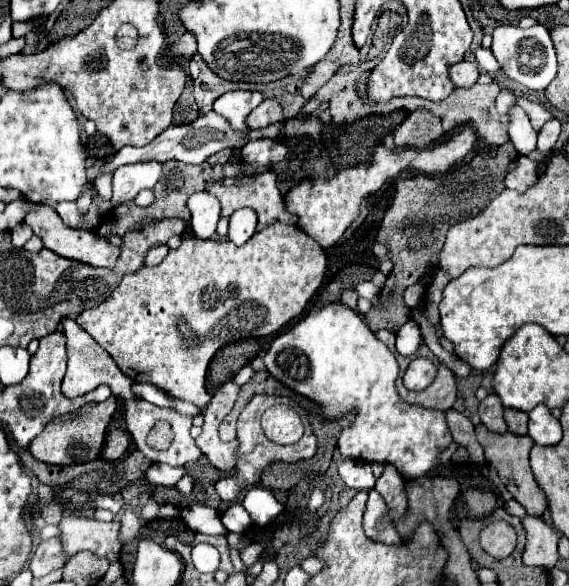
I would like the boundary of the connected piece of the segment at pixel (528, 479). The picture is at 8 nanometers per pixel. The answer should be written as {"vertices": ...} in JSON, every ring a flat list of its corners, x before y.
{"vertices":[[483,425,477,427,477,439,485,441,485,459,487,459,487,463,491,467,497,469,501,481,505,483,505,487,513,495,513,499,517,499,525,507,527,515,543,517,543,513,547,509,547,497,541,491,541,487,537,485,537,481,535,481,535,477,531,473,531,467,529,467,529,451,535,445,535,441,529,435,523,435,523,437,511,435,511,433,497,435,497,433,487,431]]}

